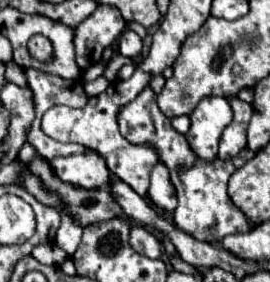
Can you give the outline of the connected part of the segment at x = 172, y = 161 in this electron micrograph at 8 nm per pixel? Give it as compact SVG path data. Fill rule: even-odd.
M147 87L135 101L125 105L119 111L117 119L119 119L119 131L129 143L133 143L133 145L151 145L159 153L161 163L167 165L171 183L173 183L177 199L179 199L179 205L173 213L173 225L179 231L195 237L197 241L217 243L225 235L245 233L245 231L251 229L247 217L241 213L239 207L233 205L233 201L227 195L227 181L229 181L231 173L235 169L239 169L241 165L245 165L253 157L251 149L245 147L237 157L233 157L229 161L221 161L221 159L207 161L205 167L203 167L203 163L191 151L185 135L177 133L171 127L171 119L165 117L159 111L157 95L153 93L151 87Z

